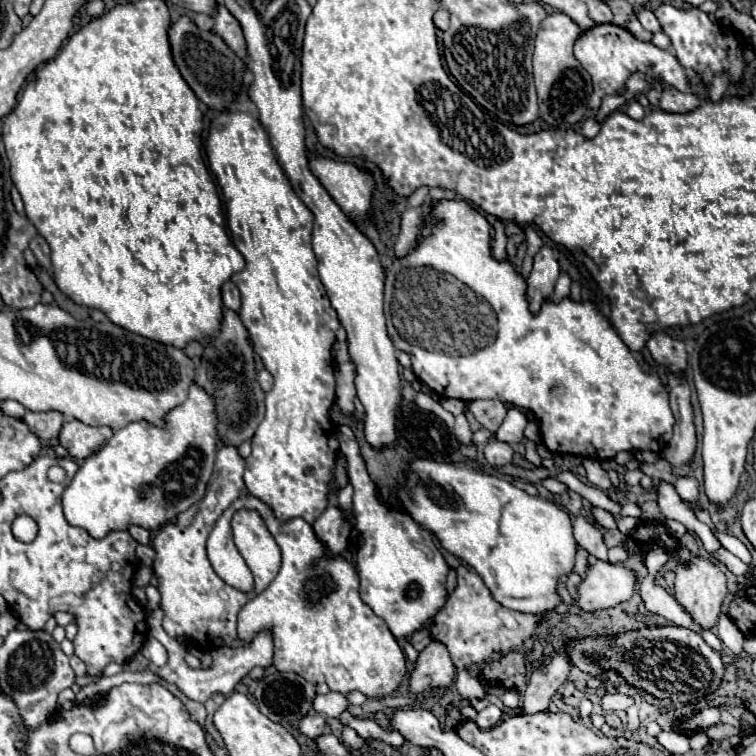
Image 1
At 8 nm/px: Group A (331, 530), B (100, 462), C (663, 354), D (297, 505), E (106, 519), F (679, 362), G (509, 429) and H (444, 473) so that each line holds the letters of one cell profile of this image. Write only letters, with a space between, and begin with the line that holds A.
A
B E
C F
D
G
H

